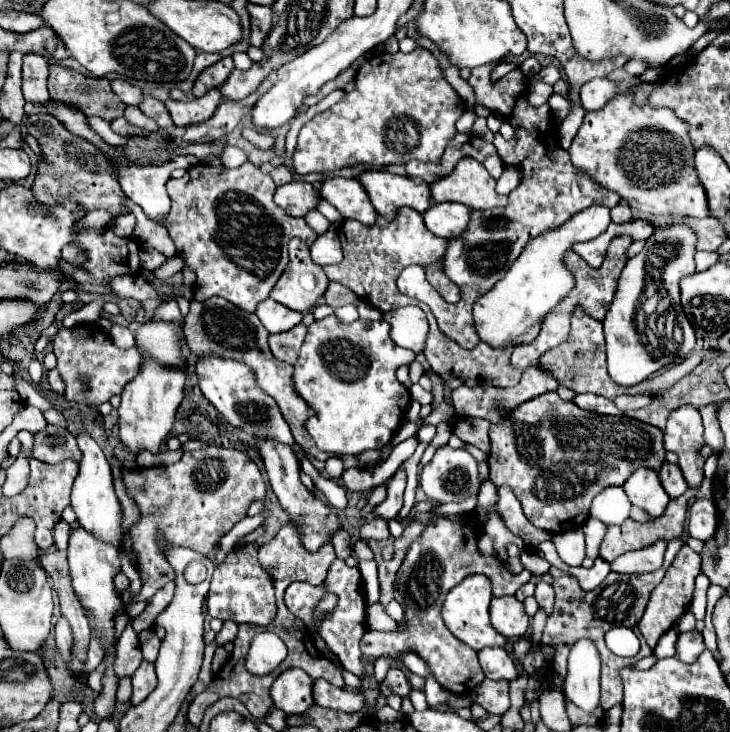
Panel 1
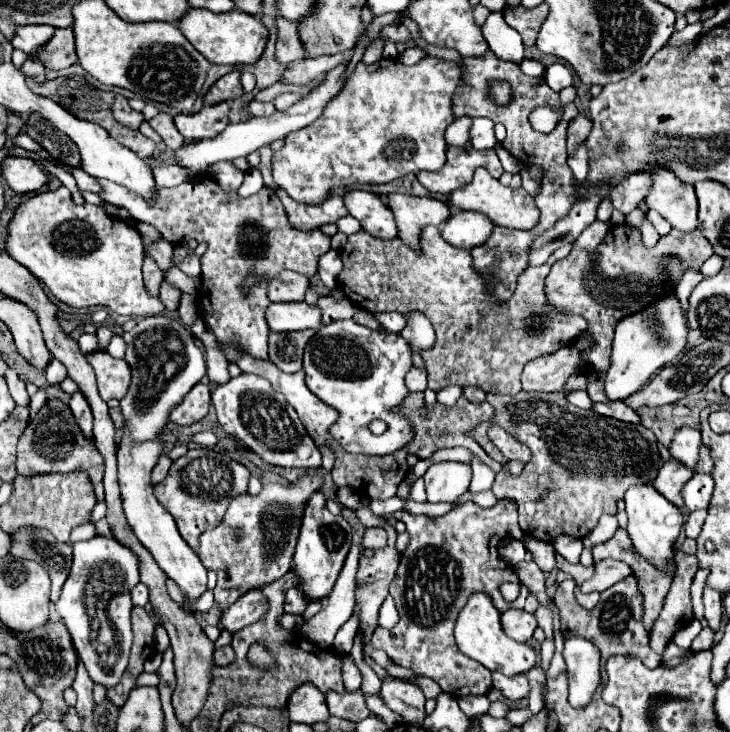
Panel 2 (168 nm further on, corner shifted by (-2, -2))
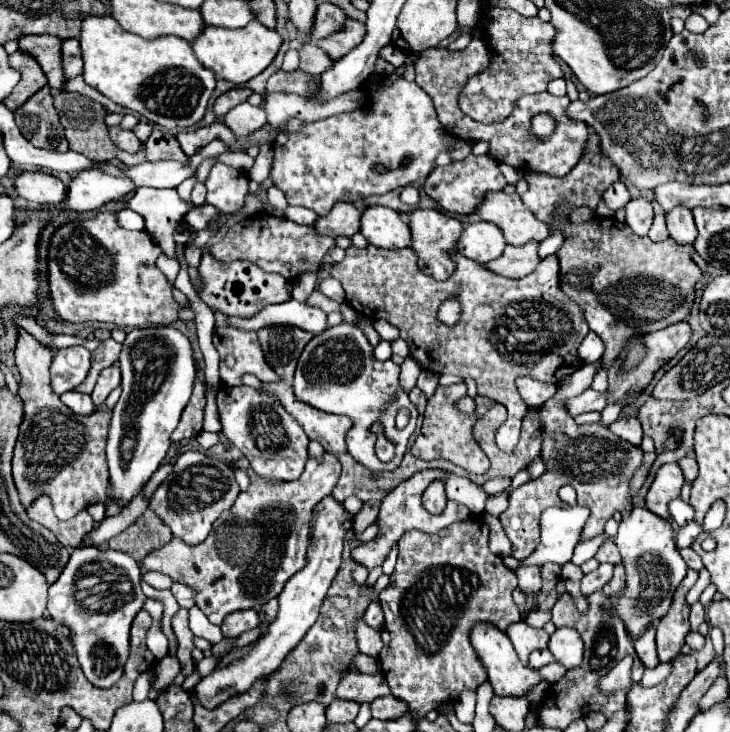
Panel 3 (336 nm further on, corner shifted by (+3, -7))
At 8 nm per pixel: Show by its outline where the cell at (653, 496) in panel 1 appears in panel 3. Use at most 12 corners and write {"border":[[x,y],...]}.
{"border":[[644,507],[614,543],[626,587],[608,613],[636,641],[668,613],[688,567],[670,521]]}

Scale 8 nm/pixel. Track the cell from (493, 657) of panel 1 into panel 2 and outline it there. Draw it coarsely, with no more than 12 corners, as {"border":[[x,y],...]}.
{"border":[[491,672],[493,686],[507,698],[527,696],[529,682],[525,674],[503,676]]}

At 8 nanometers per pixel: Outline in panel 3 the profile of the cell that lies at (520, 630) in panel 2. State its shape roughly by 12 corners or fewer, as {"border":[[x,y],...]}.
{"border":[[524,621],[510,625],[506,635],[518,657],[528,665],[534,649],[546,649],[544,629]]}

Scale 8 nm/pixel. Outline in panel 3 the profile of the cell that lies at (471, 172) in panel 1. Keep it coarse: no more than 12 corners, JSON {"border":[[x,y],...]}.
{"border":[[488,193],[476,211],[516,247],[544,241],[538,221],[518,193]]}

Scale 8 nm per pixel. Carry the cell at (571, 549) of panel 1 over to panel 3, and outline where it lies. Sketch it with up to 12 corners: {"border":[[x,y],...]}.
{"border":[[582,505],[544,509],[542,541],[522,565],[560,565],[572,559],[590,509]]}

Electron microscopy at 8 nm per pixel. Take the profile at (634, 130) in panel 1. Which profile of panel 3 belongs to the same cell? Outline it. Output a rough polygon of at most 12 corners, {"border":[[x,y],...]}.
{"border":[[692,211],[666,213],[670,237],[678,245],[692,245],[698,237]]}

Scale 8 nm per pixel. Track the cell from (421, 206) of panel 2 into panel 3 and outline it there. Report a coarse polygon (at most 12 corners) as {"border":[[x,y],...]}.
{"border":[[436,209],[410,215],[422,273],[454,273],[462,223]]}

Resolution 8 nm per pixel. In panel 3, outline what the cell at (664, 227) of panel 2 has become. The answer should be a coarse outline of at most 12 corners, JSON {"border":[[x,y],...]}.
{"border":[[656,215],[648,237],[664,241],[670,237],[664,215]]}

